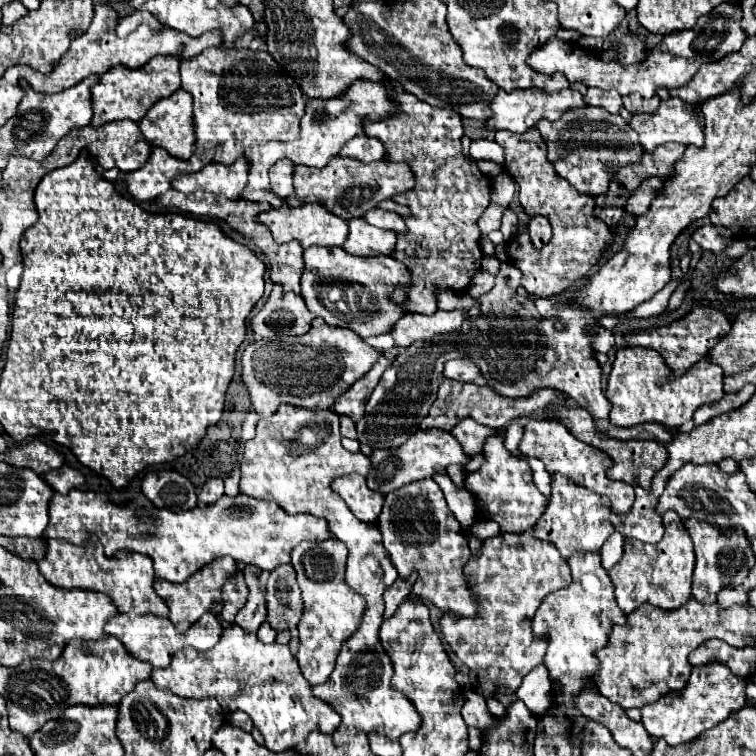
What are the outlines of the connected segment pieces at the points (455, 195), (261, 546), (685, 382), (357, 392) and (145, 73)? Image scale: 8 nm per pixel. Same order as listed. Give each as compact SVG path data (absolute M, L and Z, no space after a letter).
M400 92L394 96L400 102L400 114L396 114L394 118L388 118L388 120L380 120L378 124L372 124L372 122L364 124L366 136L376 136L386 144L386 160L406 162L412 168L412 172L416 174L416 186L394 198L394 202L406 204L412 210L410 218L406 218L408 232L404 236L398 236L394 258L398 258L402 264L408 266L408 270L412 272L414 284L408 292L404 292L404 290L394 292L392 298L394 298L394 302L404 304L410 312L434 314L436 312L434 288L462 290L470 284L474 272L480 270L480 260L484 254L478 244L480 230L478 230L476 222L490 204L490 178L480 172L474 158L464 156L462 146L460 146L462 124L460 124L460 116L454 110L432 108L408 92Z
M70 490L64 494L54 494L48 506L50 512L50 524L46 528L46 538L62 538L66 542L82 544L88 534L96 534L106 550L106 556L112 556L116 550L132 550L140 552L152 558L156 578L164 578L168 582L186 582L190 574L200 570L204 564L212 562L218 556L232 556L236 562L244 564L256 564L262 570L274 570L282 564L290 562L290 552L296 544L308 540L308 542L322 542L330 538L330 526L326 518L316 518L312 514L284 514L284 510L276 502L256 500L248 494L238 494L234 498L222 496L214 506L194 510L158 510L152 502L148 502L146 496L140 496L128 504L114 504L108 500L106 492L92 492L92 490Z
M630 346L620 348L616 352L616 360L612 364L606 388L606 398L612 404L610 422L614 426L660 422L668 428L678 428L684 420L692 418L698 406L702 406L704 402L720 400L724 396L722 378L724 378L722 368L710 362L710 358L702 358L702 362L696 362L682 376L674 376L670 366L666 366L666 362L657 351Z
M386 350L384 356L372 366L372 370L368 374L364 374L358 382L354 382L354 386L350 386L350 390L344 390L340 396L338 396L338 402L334 402L332 410L338 412L340 416L348 416L352 418L354 422L362 420L364 418L364 406L374 390L374 386L378 384L382 372L390 366L390 362L394 360L396 356L396 350Z
M158 56L152 58L146 66L142 66L140 70L130 70L126 66L114 66L110 68L106 74L100 76L100 82L92 86L92 104L94 104L94 116L92 116L92 126L102 126L106 122L114 122L114 120L134 120L140 122L146 114L146 110L170 96L174 90L180 88L180 78L178 78L178 66L180 66L182 58L166 58L166 56Z

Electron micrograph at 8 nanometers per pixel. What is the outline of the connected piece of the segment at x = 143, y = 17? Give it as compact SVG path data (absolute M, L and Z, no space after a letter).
M134 10L134 12L130 12L130 14L126 14L126 16L122 16L122 18L118 20L118 26L116 26L116 34L118 34L118 36L130 34L130 32L134 32L134 30L136 30L140 24L146 24L146 26L154 28L156 32L158 32L158 30L162 30L162 28L168 28L168 26L162 26L162 24L158 24L158 20L150 18L150 14Z

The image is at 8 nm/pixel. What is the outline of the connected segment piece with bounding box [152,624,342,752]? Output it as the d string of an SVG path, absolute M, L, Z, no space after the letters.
M236 624L224 628L220 642L206 652L190 646L182 648L174 654L168 668L152 672L152 680L158 688L166 688L180 698L200 700L214 696L226 712L246 712L262 732L264 746L272 752L284 752L298 746L298 742L314 730L334 734L338 722L342 722L330 704L310 694L312 686L302 676L298 660L286 644L262 644L256 634L248 634Z

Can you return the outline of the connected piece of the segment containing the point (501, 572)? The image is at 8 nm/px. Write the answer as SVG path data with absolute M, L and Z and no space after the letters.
M530 532L502 534L482 542L480 554L472 554L470 560L464 564L464 578L478 602L478 614L474 618L450 618L450 614L442 614L440 630L452 652L470 668L470 682L476 692L492 696L496 688L496 692L512 694L522 684L522 678L532 668L542 664L542 658L546 654L546 638L534 638L530 622L538 606L550 592L566 588L572 582L568 560L558 554L556 546L550 546L550 542L546 540L534 538Z

